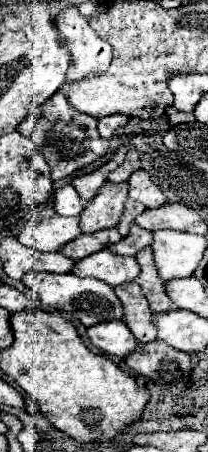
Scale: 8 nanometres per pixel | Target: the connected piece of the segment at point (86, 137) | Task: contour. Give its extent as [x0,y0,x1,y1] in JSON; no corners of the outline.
[23,90,109,182]

